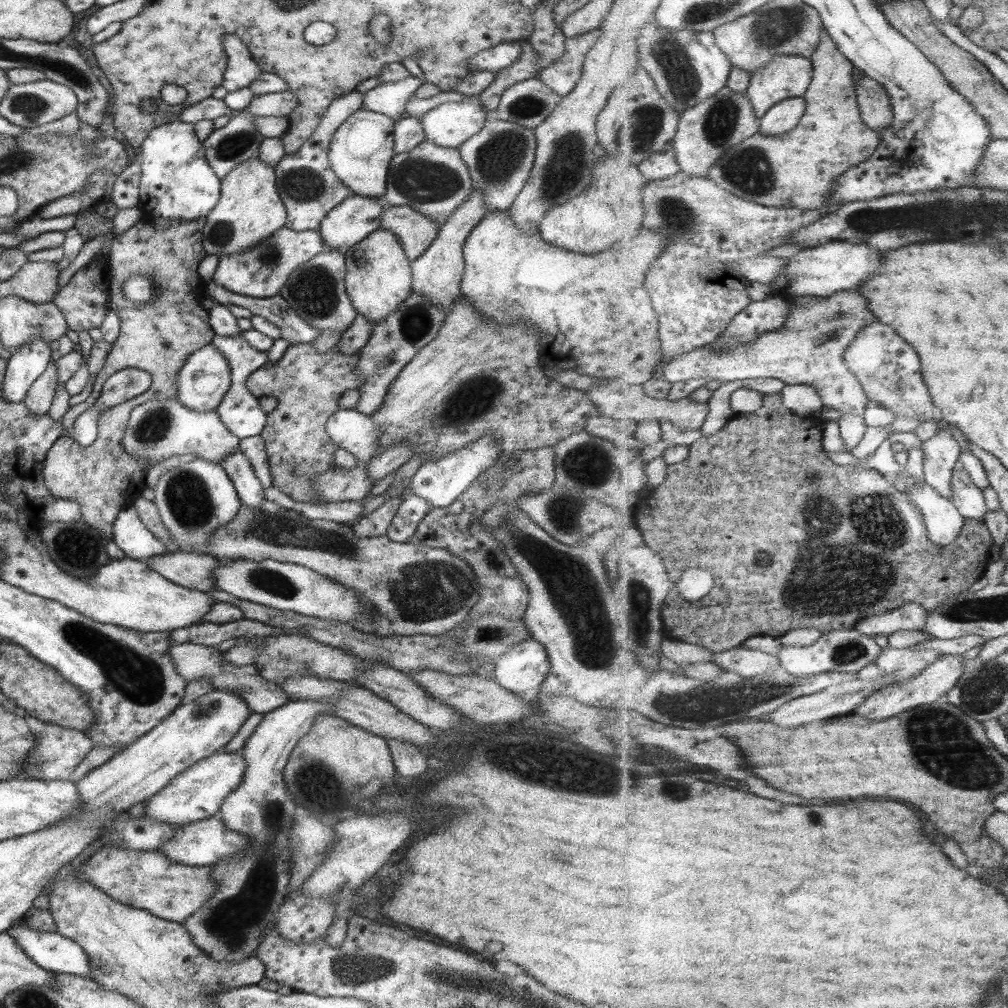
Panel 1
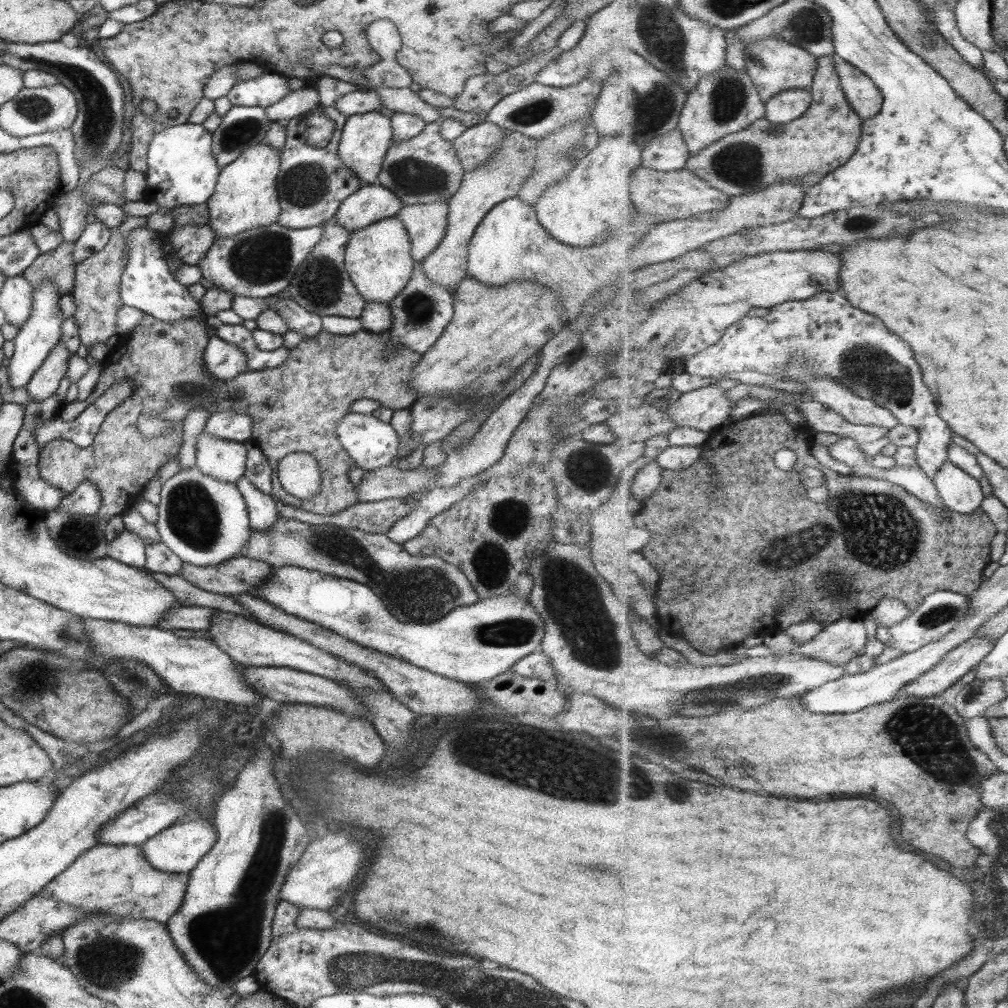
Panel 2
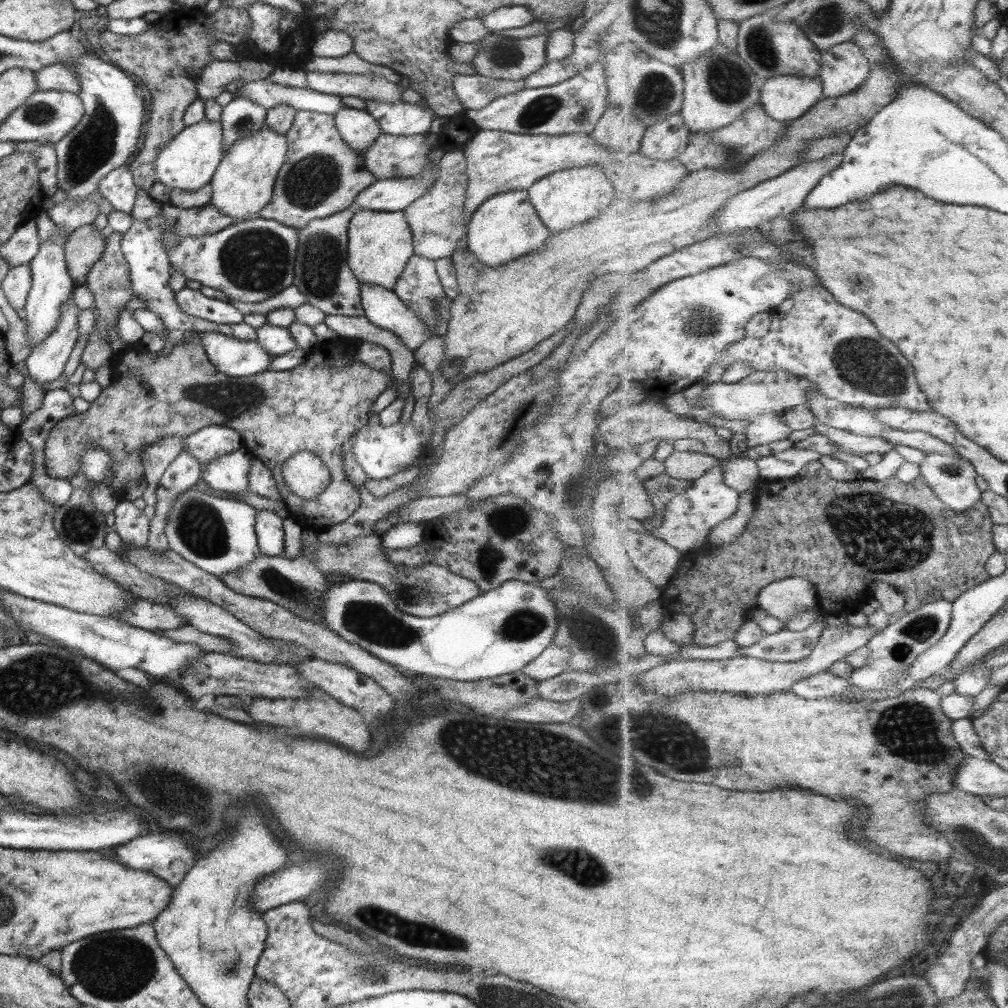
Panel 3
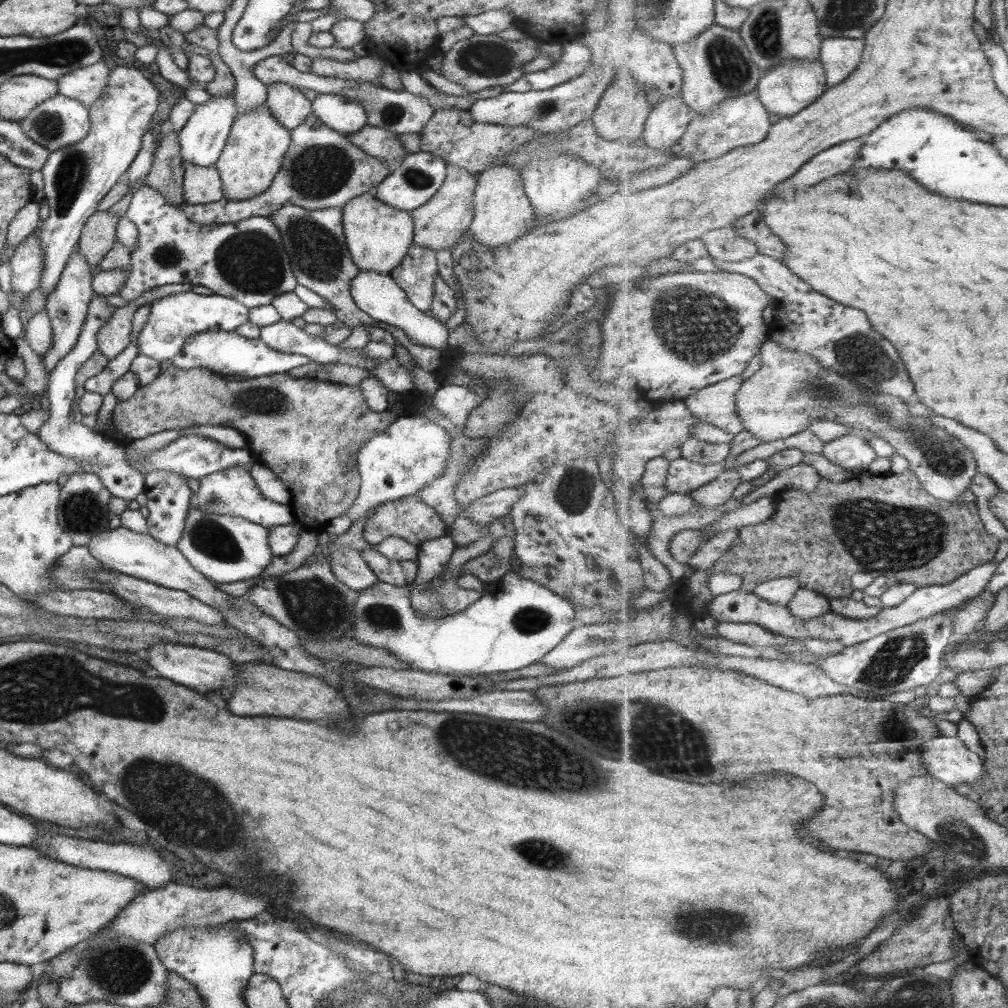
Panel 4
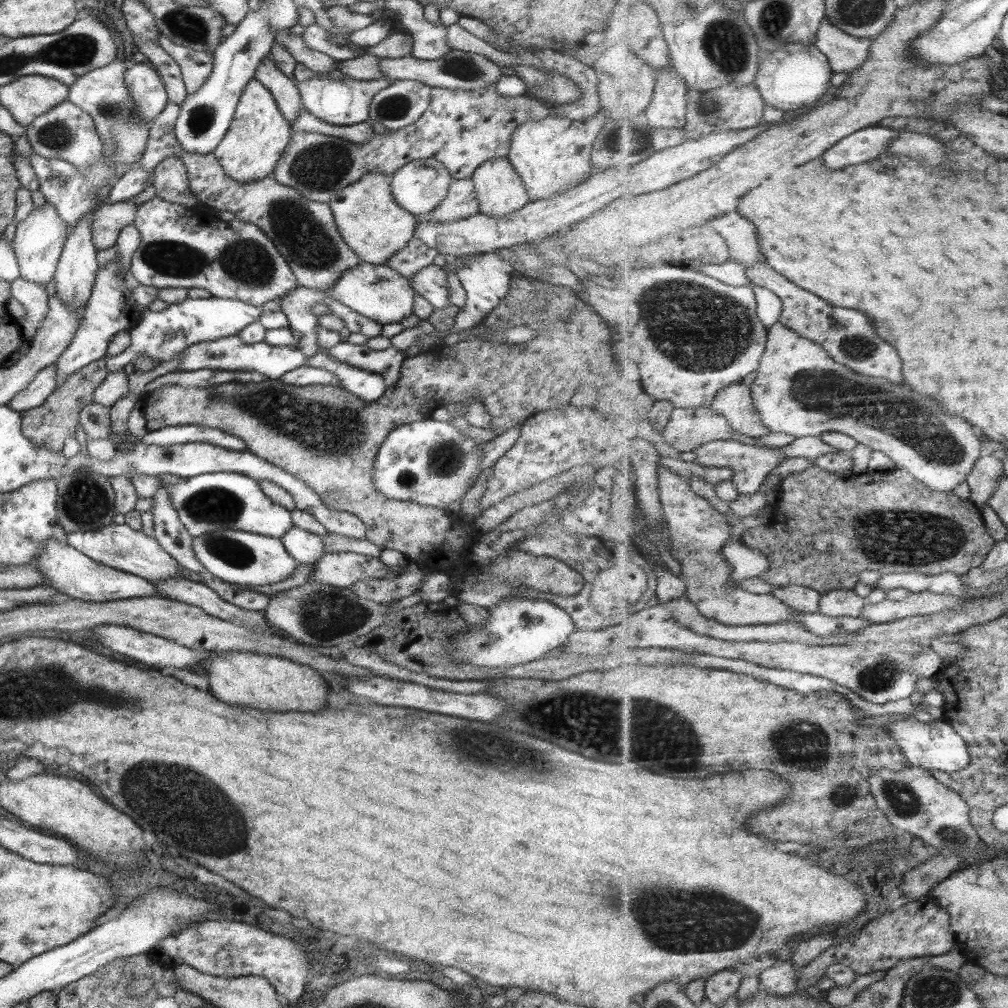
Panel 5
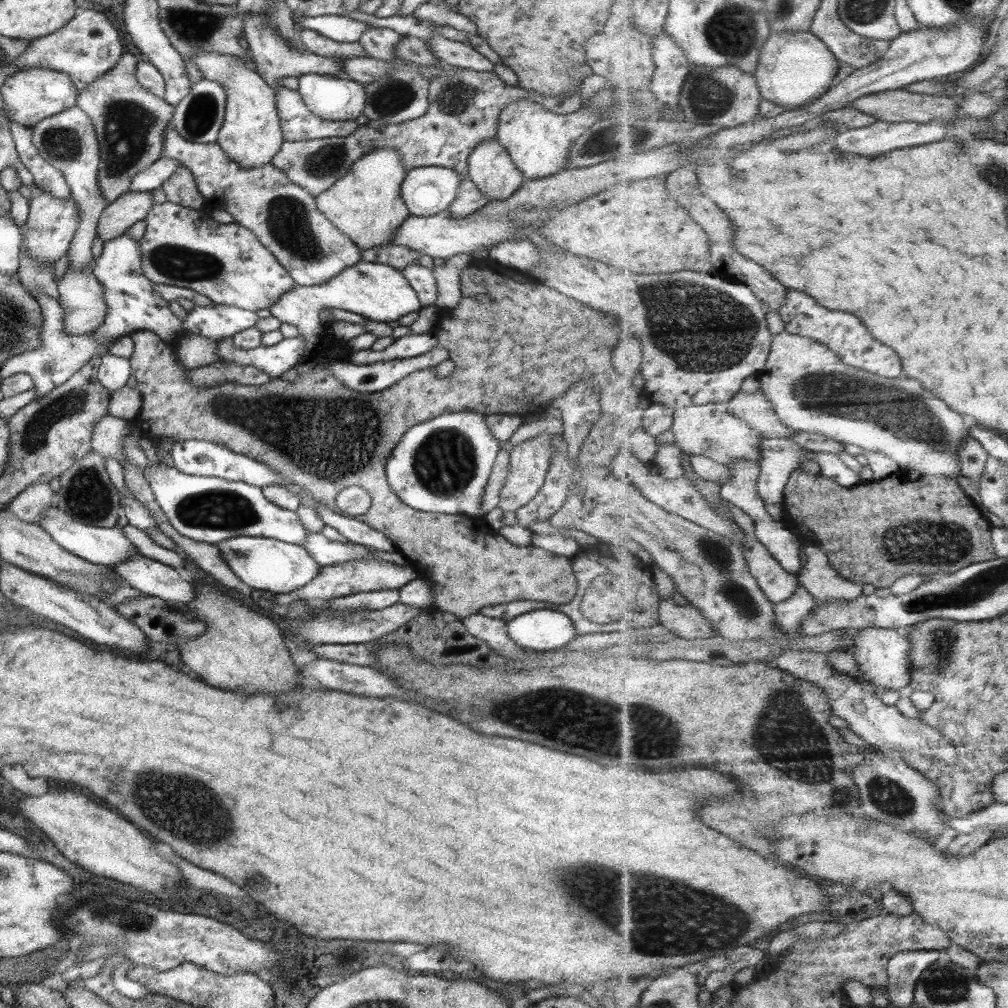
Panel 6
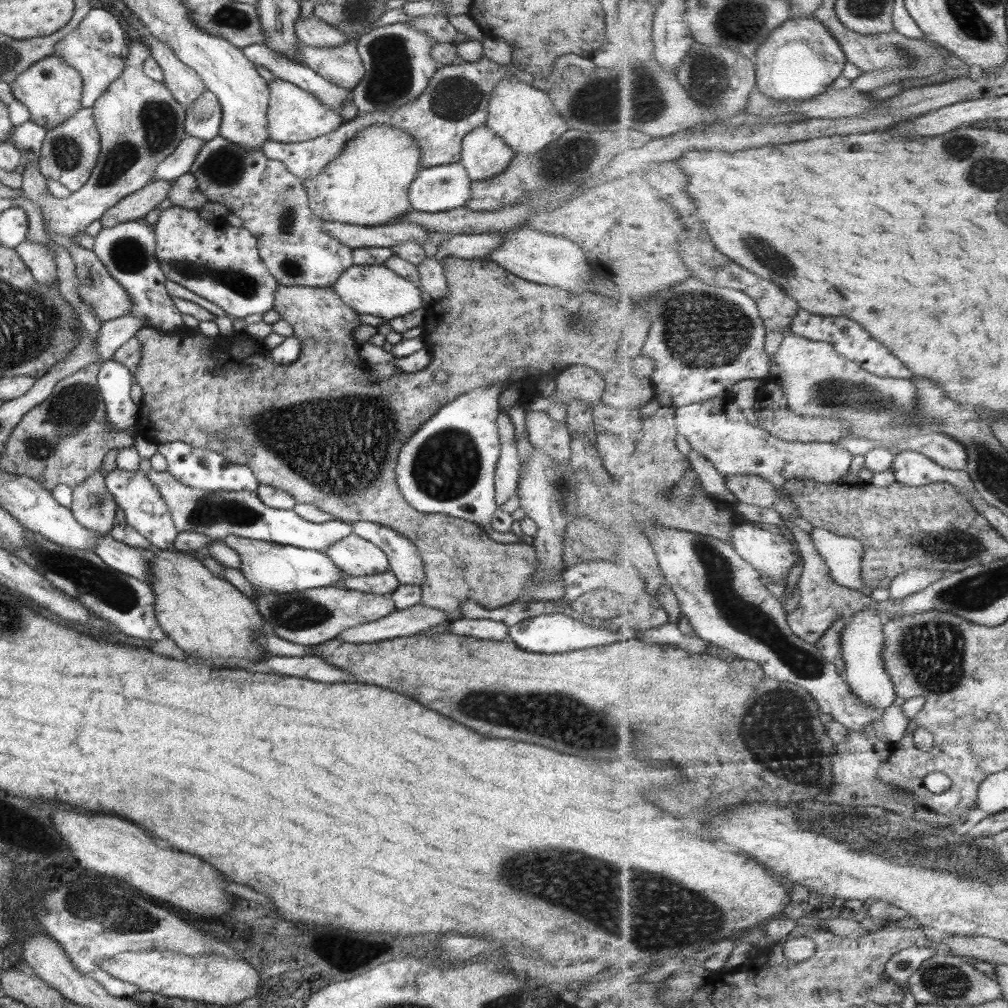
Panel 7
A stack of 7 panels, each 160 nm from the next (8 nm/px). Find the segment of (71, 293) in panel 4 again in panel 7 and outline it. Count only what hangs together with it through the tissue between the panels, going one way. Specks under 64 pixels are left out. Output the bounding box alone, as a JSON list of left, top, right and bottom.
[38,107,100,193]

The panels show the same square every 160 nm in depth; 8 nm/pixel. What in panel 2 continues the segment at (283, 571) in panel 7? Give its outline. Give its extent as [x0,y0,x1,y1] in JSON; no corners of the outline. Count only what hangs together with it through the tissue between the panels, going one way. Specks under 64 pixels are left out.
[154,465,251,566]

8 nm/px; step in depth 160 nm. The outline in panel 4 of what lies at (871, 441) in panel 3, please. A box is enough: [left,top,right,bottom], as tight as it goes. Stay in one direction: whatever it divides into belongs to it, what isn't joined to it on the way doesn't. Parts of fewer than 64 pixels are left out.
[824,433,877,473]

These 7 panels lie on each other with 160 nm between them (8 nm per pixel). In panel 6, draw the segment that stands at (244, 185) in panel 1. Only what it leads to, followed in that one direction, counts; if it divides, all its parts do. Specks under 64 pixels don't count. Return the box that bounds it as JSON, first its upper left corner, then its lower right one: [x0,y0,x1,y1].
[186,51,284,169]

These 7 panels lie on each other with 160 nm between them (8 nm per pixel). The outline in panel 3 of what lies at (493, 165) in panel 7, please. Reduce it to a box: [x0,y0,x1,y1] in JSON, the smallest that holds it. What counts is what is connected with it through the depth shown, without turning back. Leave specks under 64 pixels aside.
[466,189,550,267]

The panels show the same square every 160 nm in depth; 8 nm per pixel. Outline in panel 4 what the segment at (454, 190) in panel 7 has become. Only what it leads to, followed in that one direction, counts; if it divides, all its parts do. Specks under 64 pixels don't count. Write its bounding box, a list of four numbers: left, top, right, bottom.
[374,152,446,213]

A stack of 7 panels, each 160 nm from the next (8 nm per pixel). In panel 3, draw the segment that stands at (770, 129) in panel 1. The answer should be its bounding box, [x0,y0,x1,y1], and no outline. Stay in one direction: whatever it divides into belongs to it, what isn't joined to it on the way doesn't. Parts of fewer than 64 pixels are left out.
[760,76,824,121]

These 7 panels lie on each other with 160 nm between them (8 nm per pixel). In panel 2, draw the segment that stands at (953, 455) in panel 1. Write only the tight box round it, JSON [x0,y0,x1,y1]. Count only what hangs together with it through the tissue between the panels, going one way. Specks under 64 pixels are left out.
[685,292,954,480]

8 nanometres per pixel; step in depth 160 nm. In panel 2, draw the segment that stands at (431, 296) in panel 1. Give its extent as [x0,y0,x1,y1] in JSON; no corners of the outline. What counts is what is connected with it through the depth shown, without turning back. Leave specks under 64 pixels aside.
[420,131,536,290]

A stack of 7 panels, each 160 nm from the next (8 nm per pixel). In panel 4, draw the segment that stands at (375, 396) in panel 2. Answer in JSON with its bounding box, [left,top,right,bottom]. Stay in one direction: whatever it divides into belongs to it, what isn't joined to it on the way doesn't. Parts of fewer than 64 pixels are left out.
[109,365,398,532]

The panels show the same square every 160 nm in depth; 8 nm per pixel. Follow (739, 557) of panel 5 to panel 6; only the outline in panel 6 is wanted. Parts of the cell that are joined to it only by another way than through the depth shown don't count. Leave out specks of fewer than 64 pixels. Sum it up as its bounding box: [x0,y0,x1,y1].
[721,493,801,605]

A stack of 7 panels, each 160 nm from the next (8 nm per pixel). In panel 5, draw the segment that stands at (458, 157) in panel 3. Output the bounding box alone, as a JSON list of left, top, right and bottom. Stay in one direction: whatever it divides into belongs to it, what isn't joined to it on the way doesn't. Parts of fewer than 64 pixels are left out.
[420,179,479,222]

